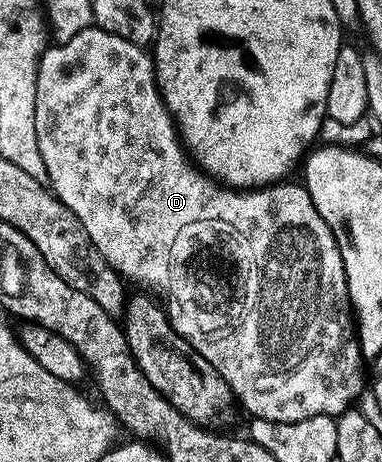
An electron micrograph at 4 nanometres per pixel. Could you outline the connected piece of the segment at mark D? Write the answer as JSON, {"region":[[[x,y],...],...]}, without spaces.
{"region":[[[92,27],[81,31],[75,39],[70,40],[64,45],[56,44],[54,47],[48,48],[43,58],[39,61],[39,74],[37,75],[37,115],[35,116],[37,123],[37,143],[41,147],[41,159],[45,160],[47,173],[47,181],[56,197],[66,209],[73,211],[73,215],[77,215],[79,222],[85,227],[85,231],[89,235],[89,239],[95,245],[95,249],[99,252],[108,264],[115,268],[116,273],[120,277],[131,281],[135,285],[140,285],[140,290],[146,291],[148,294],[154,295],[167,310],[167,319],[177,331],[177,335],[181,335],[189,342],[197,352],[202,355],[210,365],[221,375],[221,379],[225,379],[225,383],[231,388],[234,400],[239,401],[252,414],[250,415],[256,421],[268,421],[269,423],[297,423],[305,419],[313,419],[314,417],[333,417],[340,418],[344,413],[352,408],[351,405],[363,393],[363,365],[365,366],[365,358],[363,355],[363,347],[357,336],[357,318],[353,312],[351,304],[351,296],[349,295],[349,283],[345,275],[345,263],[341,259],[341,251],[337,239],[333,235],[333,231],[325,223],[325,219],[321,219],[321,215],[317,211],[317,207],[311,198],[311,192],[302,184],[289,185],[290,183],[280,183],[268,185],[266,188],[254,188],[250,191],[240,191],[236,188],[228,188],[226,185],[215,180],[214,177],[208,177],[194,160],[189,156],[188,150],[185,148],[181,134],[176,126],[174,116],[168,111],[166,103],[163,101],[163,94],[159,92],[159,86],[155,80],[155,58],[142,45],[134,45],[125,39],[121,39],[117,35],[105,32],[104,29]]]}

